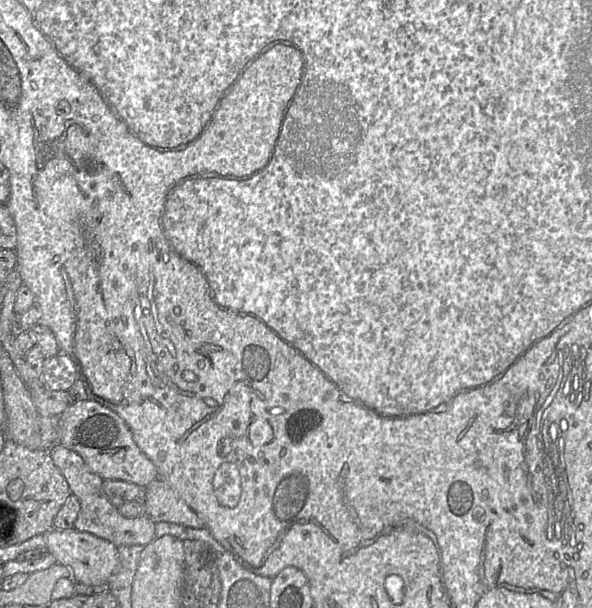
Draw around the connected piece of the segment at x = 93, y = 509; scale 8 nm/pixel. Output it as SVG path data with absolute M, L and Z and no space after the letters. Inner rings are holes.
M55 444L49 450L51 459L67 481L71 494L80 501L80 511L74 523L74 528L88 532L108 540L115 546L145 546L155 539L155 522L148 516L126 518L107 499L102 490L103 479L94 473L83 461L81 456L60 444Z

